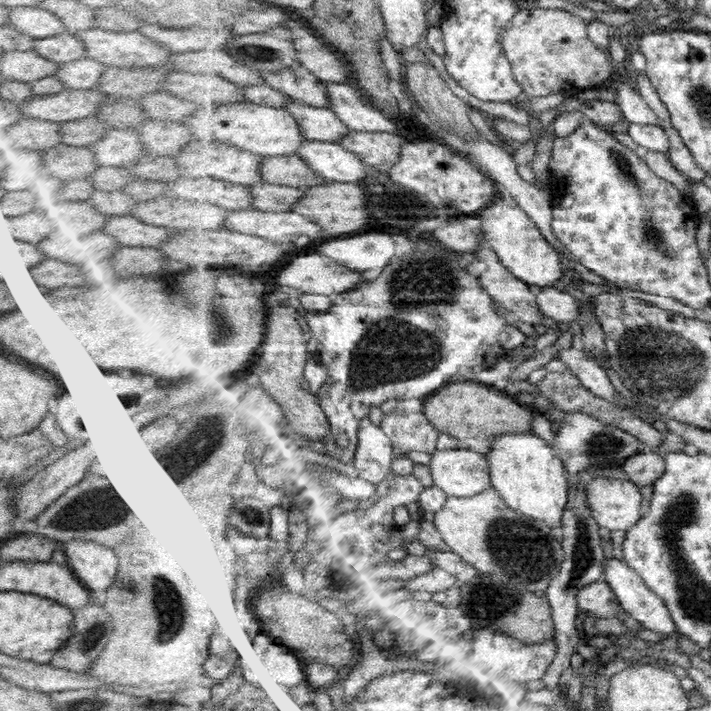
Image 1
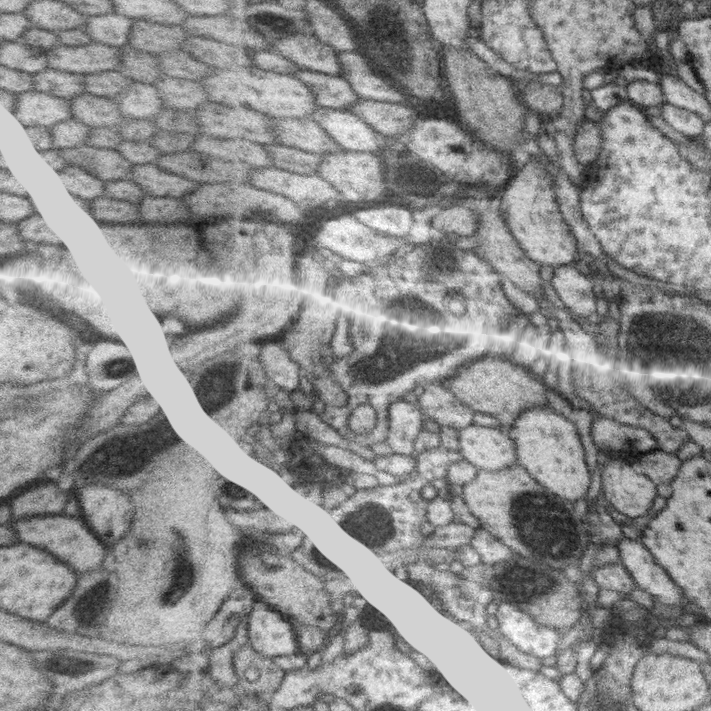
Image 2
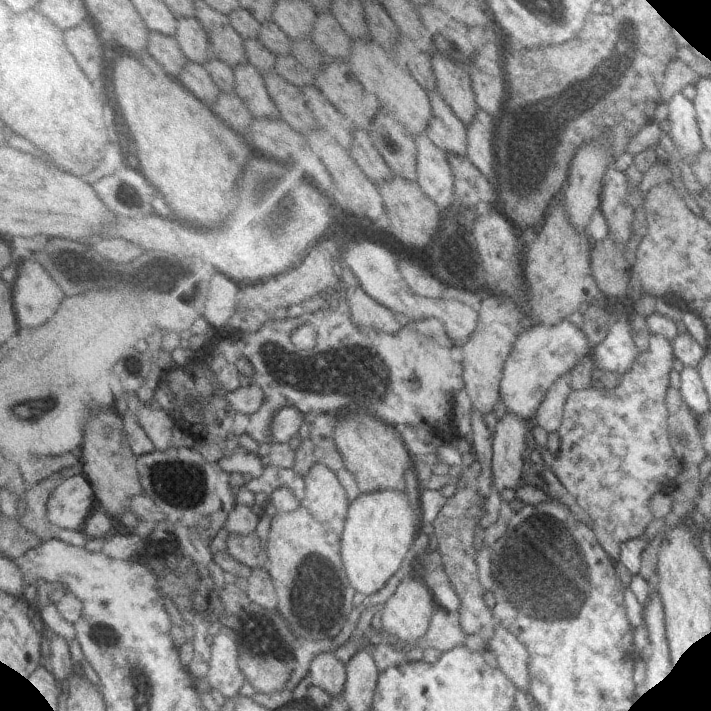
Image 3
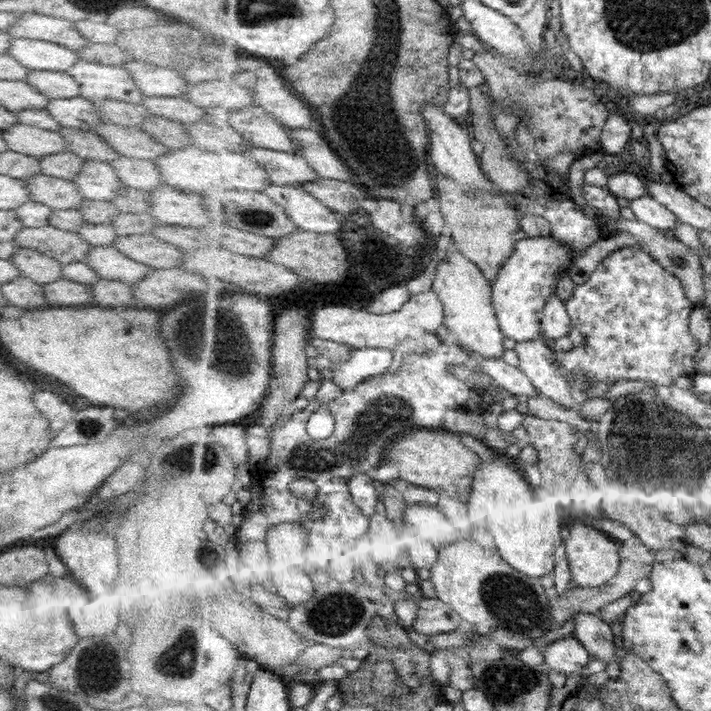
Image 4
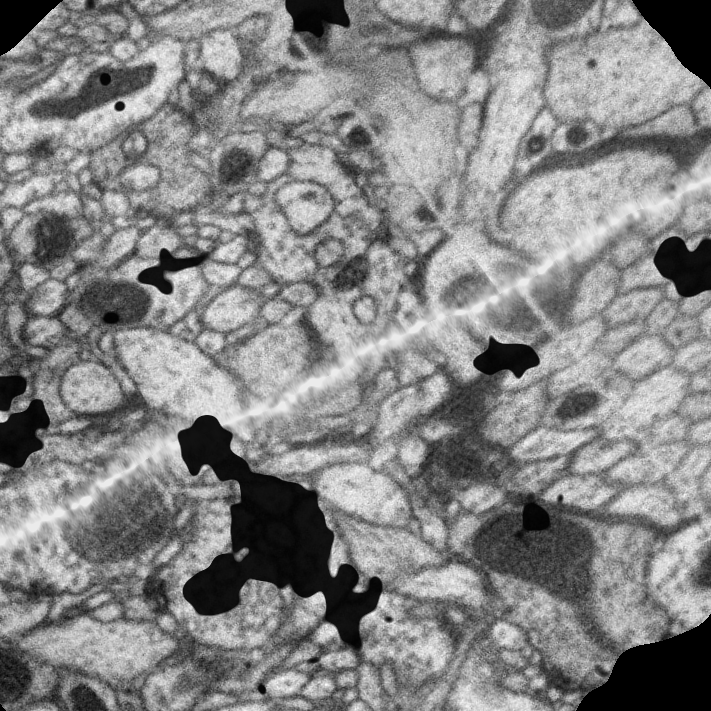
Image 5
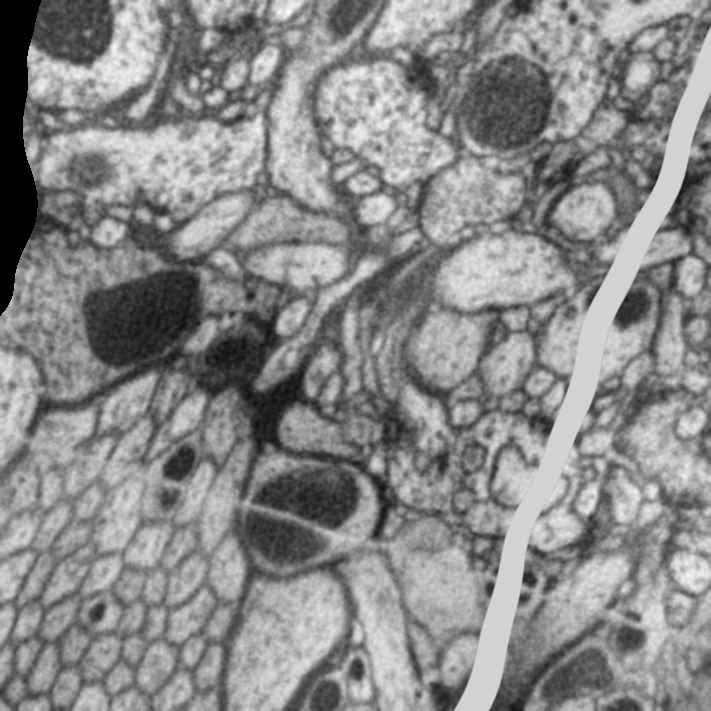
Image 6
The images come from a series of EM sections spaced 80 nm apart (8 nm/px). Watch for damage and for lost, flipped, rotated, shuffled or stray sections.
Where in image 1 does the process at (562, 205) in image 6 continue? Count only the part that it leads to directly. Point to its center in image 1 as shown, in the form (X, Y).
(617, 504)

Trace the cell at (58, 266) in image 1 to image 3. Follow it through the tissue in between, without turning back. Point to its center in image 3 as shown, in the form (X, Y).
(162, 48)

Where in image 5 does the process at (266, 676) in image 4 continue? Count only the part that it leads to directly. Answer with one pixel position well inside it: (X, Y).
(219, 51)

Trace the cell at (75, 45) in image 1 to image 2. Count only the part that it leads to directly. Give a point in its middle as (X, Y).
(87, 2)

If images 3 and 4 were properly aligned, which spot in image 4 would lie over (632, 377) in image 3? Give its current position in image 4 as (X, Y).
(600, 243)

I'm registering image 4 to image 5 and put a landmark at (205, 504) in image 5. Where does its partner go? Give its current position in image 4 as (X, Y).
(584, 396)

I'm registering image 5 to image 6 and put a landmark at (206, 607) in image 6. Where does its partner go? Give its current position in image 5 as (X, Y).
(642, 266)

